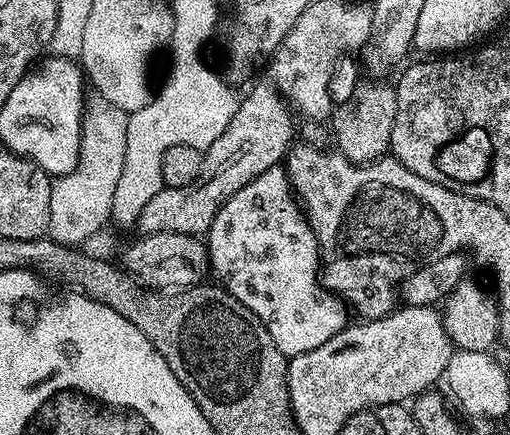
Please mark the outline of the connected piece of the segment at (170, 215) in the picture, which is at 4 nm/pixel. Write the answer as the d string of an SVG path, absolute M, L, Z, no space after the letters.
M281 96L279 101L270 101L270 97L254 97L254 101L250 101L250 109L246 109L246 113L250 113L250 121L242 125L242 129L246 129L242 137L251 141L246 151L242 151L211 178L199 180L188 187L175 189L164 187L156 195L152 195L148 207L144 207L140 215L136 226L137 232L140 231L139 234L142 235L147 233L205 234L217 212L230 197L236 195L246 184L263 175L264 171L277 166L285 158L295 140L294 135L296 137L296 127L294 131L294 121L290 118L288 105L285 96Z

